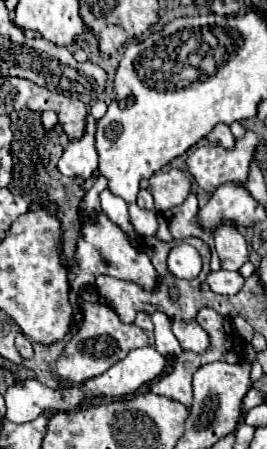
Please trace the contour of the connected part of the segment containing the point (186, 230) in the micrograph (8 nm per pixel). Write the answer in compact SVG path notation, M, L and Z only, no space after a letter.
M189 193L189 197L177 205L175 209L167 211L167 213L157 213L157 223L159 229L155 233L155 237L159 241L179 241L185 237L199 237L203 239L209 247L211 247L211 271L219 271L221 263L219 257L215 253L215 243L213 243L213 235L209 231L203 231L197 223L195 223L195 215L197 215L199 207L197 207L197 197L195 193Z

